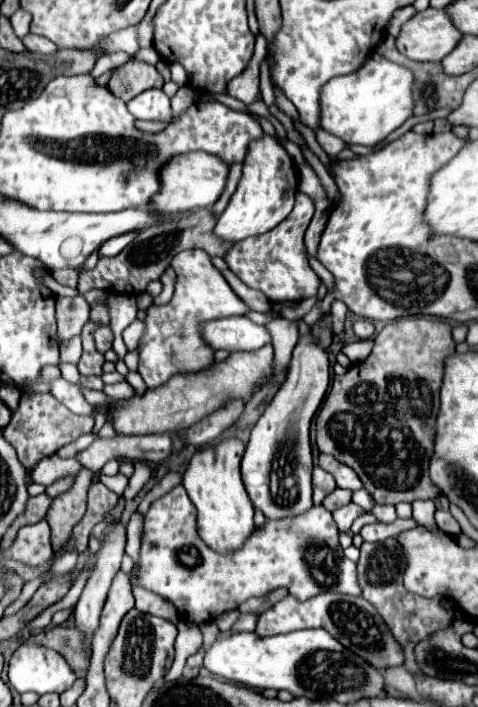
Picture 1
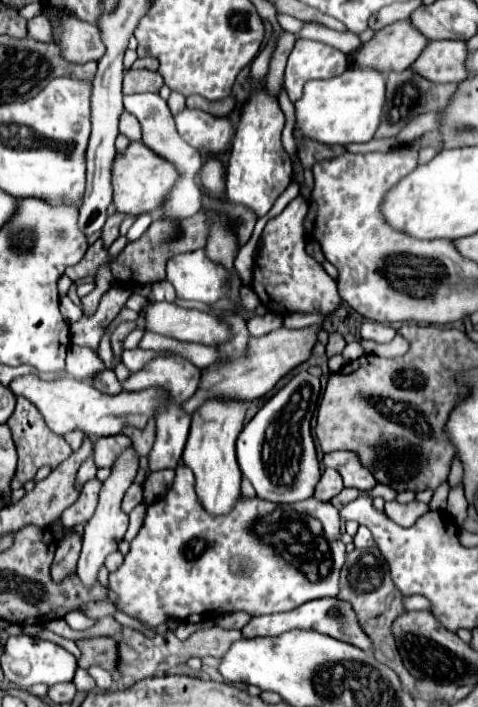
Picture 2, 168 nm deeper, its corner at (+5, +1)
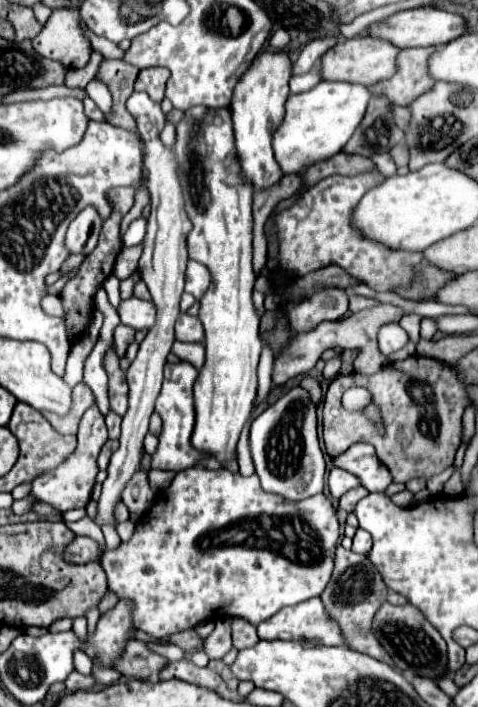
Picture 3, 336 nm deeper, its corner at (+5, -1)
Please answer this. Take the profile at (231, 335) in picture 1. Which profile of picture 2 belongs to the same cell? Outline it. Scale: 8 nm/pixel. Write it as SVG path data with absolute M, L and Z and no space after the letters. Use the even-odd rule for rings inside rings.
M148 302L140 316L144 318L144 330L156 332L162 336L170 336L182 342L198 342L198 344L220 344L230 340L228 328L214 318L212 314L182 308L170 302Z

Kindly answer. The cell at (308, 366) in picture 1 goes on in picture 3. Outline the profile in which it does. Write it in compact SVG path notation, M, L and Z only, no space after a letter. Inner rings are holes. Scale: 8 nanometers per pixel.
M294 386L290 392L286 392L280 400L276 400L252 422L250 452L252 452L254 468L264 492L280 494L282 498L288 498L288 500L304 500L322 492L326 464L324 464L324 456L322 456L322 450L318 446L318 436L316 436L316 404L312 402L310 394L302 386Z

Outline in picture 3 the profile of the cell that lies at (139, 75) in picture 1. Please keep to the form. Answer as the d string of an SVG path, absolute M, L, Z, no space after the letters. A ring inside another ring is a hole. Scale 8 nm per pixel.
M144 68L138 74L134 90L136 92L148 92L152 100L162 102L166 80L168 80L168 70L164 70L164 68Z

